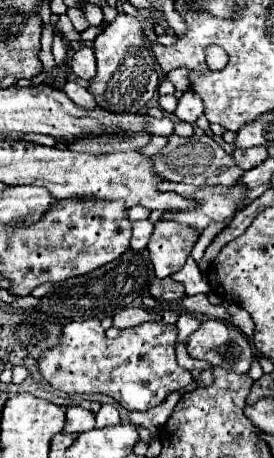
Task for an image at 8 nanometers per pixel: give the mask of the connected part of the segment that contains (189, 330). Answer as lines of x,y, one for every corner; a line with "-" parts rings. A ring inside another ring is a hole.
182,313
175,323
176,329
177,329
177,341
183,341
187,339
187,337
192,334
197,328
201,322
191,316
188,313

